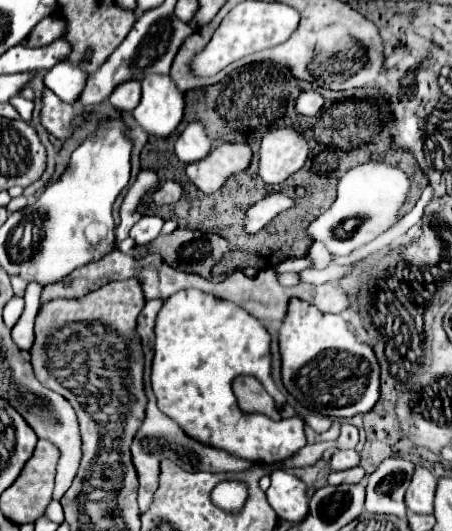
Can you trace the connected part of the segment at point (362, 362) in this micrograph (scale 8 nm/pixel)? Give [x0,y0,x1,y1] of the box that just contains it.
[279,298,379,418]

